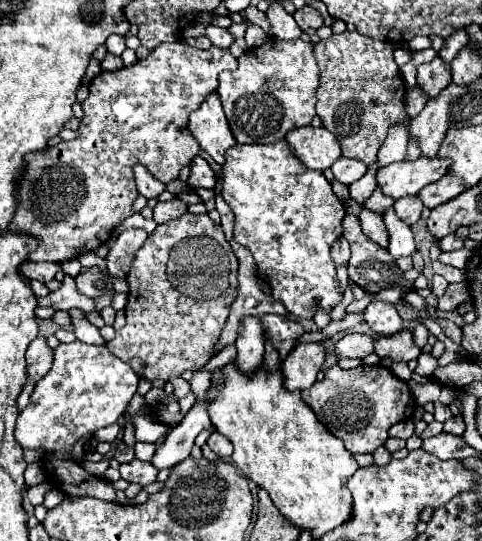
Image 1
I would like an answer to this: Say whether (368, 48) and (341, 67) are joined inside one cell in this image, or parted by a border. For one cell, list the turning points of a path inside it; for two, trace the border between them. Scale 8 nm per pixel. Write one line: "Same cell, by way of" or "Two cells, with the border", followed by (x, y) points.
Same cell, by way of (370, 52)

